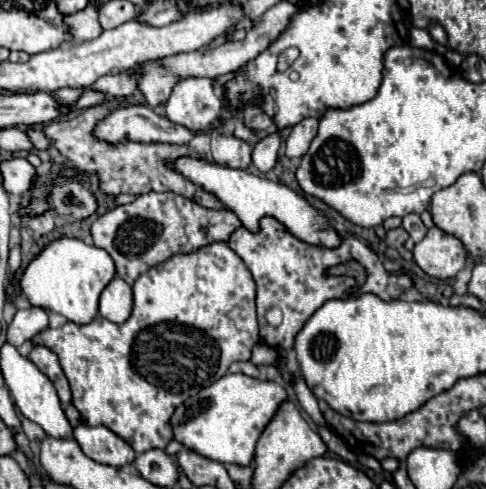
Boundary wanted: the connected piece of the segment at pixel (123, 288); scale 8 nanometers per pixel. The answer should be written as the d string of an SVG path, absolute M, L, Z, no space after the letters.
M114 278L100 296L100 316L110 322L126 322L132 312L132 288L122 280Z

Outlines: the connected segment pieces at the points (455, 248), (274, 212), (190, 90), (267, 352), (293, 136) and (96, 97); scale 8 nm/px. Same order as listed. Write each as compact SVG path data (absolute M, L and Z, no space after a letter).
M436 226L426 232L426 236L414 246L412 252L416 264L428 276L438 280L454 278L464 268L468 258L462 242Z
M178 158L172 166L194 184L216 194L218 200L222 200L224 206L230 208L240 218L242 226L248 228L250 232L258 232L258 220L262 216L274 216L278 222L282 222L288 228L288 232L292 232L302 242L322 244L326 248L336 248L340 244L340 236L334 230L334 226L328 222L328 218L322 216L318 210L314 210L304 200L304 196L300 196L286 184L272 182L266 176L256 176L244 170L224 168L224 166L218 166L206 160L194 160L194 158Z
M186 78L178 82L166 102L166 118L190 130L208 130L222 114L222 100L216 96L210 78Z
M258 342L252 348L252 362L256 366L260 366L260 364L274 364L274 362L278 362L278 352L276 352L276 348L270 348L268 344Z
M304 118L300 124L296 124L286 140L286 156L288 158L302 158L308 152L308 146L312 144L316 130L318 130L316 118Z
M86 90L86 92L82 94L82 98L78 100L78 104L76 104L72 110L84 110L84 108L90 108L90 106L100 104L102 100L106 100L104 94L100 94L100 92L92 92L92 90Z

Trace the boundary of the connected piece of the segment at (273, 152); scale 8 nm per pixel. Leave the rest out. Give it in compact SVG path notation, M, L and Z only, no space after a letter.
M280 132L270 134L268 138L260 140L254 148L252 148L252 166L256 166L258 172L266 174L274 168L276 160L278 160L278 148L280 148L282 140L280 140Z

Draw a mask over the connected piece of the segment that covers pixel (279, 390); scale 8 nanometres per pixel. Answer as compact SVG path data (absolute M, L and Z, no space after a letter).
M226 374L176 408L170 420L174 426L174 438L186 448L192 448L216 462L248 466L264 426L268 426L280 402L288 396L288 390L274 380L248 378L246 374Z

